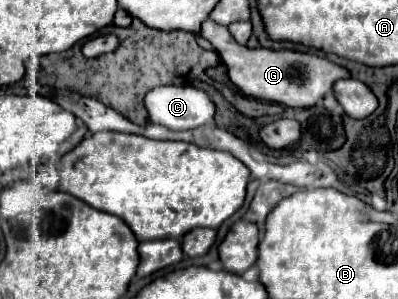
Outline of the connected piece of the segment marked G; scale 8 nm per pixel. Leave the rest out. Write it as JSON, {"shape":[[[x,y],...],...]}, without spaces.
{"shape":[[[211,19],[201,23],[199,33],[219,49],[223,63],[229,69],[229,79],[247,97],[253,97],[259,101],[281,103],[287,107],[313,107],[315,103],[319,103],[323,99],[323,95],[327,91],[331,91],[331,87],[337,79],[349,77],[347,69],[331,63],[329,59],[321,59],[317,55],[303,55],[303,53],[293,53],[293,51],[269,51],[269,49],[261,49],[261,47],[247,49],[231,37],[227,27],[217,25]]]}

